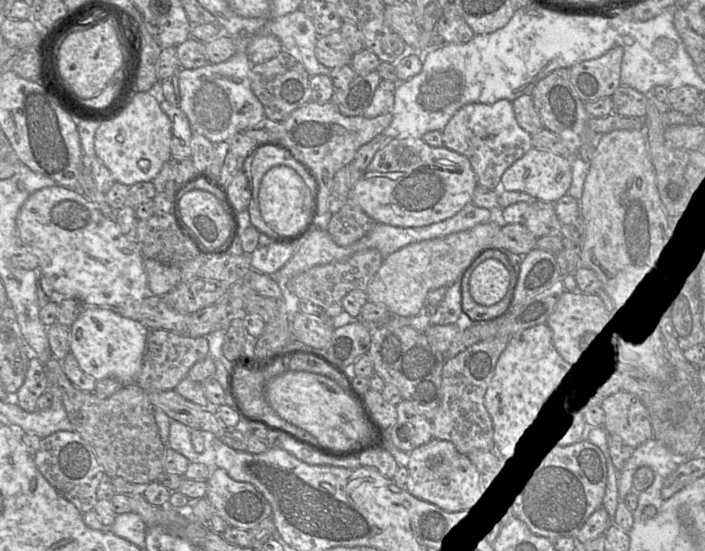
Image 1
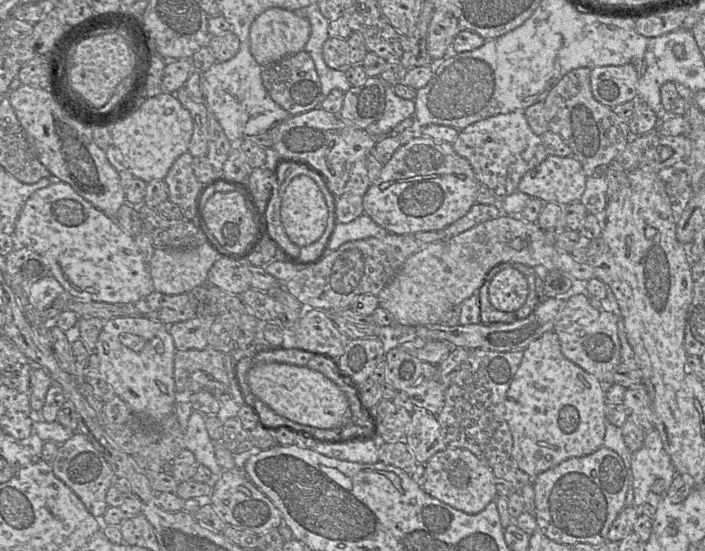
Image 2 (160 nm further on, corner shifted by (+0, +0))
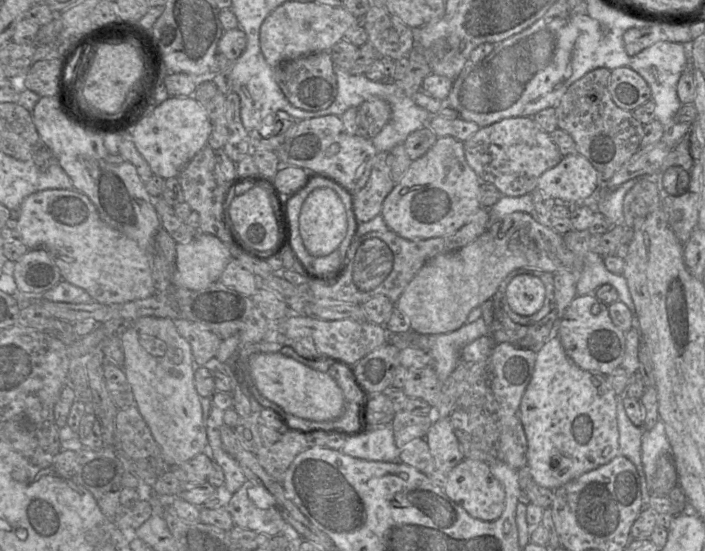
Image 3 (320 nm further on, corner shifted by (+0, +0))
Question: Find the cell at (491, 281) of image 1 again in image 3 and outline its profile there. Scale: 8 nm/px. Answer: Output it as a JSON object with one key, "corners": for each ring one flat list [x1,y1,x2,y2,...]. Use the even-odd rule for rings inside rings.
{"corners":[[516,275,507,285,506,299,511,310,521,316,530,316,544,305,545,286,533,275]]}

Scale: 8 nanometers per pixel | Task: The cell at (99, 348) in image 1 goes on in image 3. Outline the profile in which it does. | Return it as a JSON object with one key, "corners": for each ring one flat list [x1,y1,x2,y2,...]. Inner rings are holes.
{"corners":[[151,316,141,317,130,325,121,335,120,340,124,352,122,368,132,388,135,406,160,446,164,461,171,467,182,464,201,453,211,458,201,397,194,384,196,364,190,344,179,334,174,320]]}

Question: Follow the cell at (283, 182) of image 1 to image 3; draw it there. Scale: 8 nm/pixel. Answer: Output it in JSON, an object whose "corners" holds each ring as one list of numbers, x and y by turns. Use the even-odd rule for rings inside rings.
{"corners":[[316,188,305,199,299,215,299,233,307,251,315,257,334,252,347,233,345,206,336,192,329,188]]}

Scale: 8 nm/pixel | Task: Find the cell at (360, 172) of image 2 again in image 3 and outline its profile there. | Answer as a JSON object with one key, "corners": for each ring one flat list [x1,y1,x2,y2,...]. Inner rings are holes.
{"corners":[[377,152,367,184,355,192,353,211,358,223,365,223,381,214,382,204,396,185,388,164,388,152]]}

